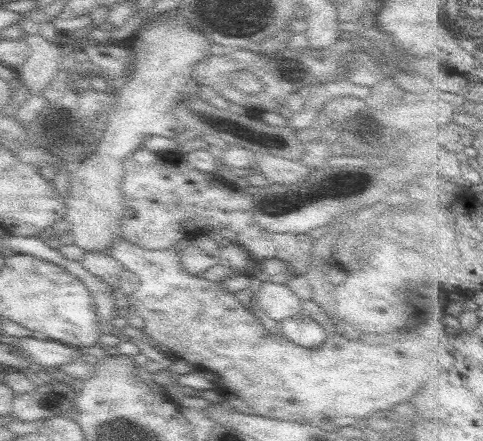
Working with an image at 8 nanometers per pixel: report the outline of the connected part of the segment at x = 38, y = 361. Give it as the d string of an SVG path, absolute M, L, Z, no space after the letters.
M31 336L22 338L19 343L22 354L25 354L37 367L47 368L61 367L82 356L77 350L73 350L67 344L55 342L55 340L35 340Z

